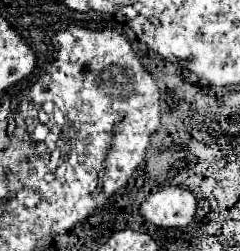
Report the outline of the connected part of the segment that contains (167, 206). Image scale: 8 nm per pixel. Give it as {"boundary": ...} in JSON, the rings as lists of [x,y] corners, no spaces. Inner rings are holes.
{"boundary":[[[164,187],[152,193],[142,205],[140,215],[152,225],[170,229],[170,227],[188,227],[196,213],[196,199],[188,189],[182,187]]]}

